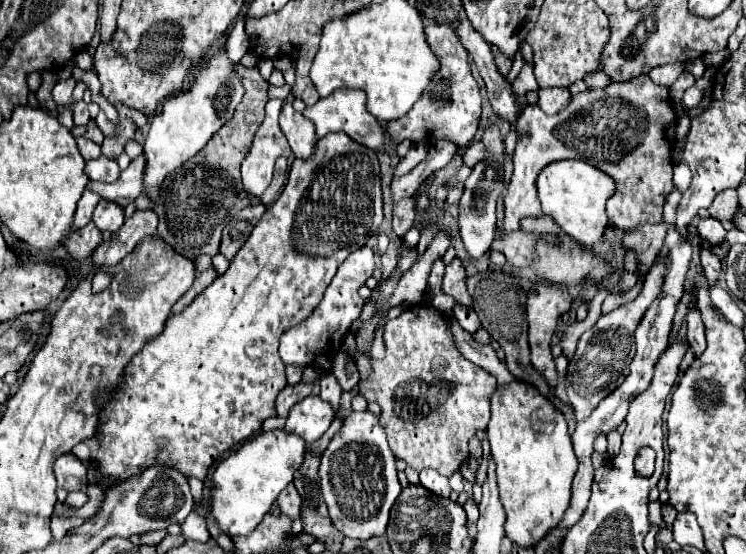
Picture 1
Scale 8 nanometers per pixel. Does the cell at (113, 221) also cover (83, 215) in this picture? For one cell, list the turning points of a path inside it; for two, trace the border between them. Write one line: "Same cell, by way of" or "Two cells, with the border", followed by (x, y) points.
Two cells, with the border (91, 222), (93, 212), (95, 211), (97, 204), (102, 199)

